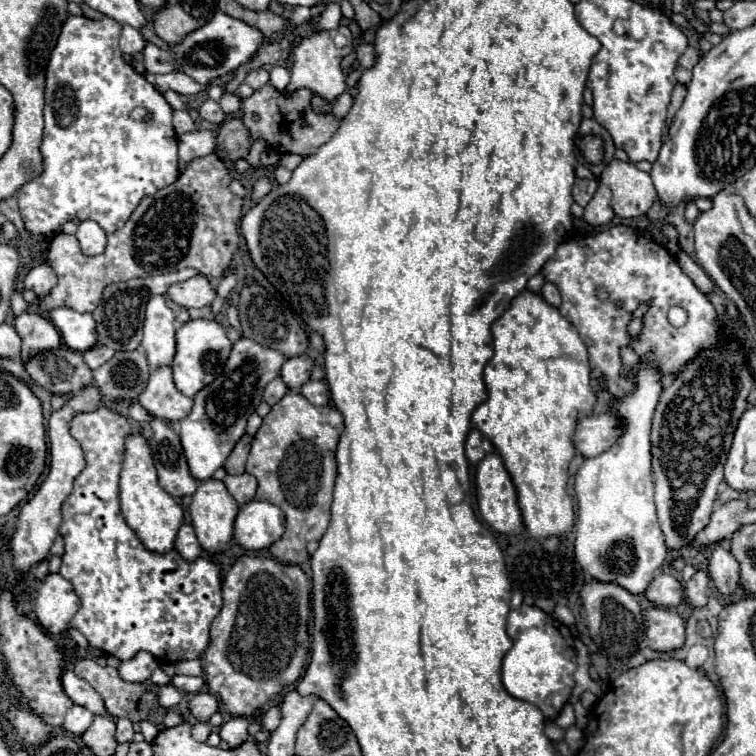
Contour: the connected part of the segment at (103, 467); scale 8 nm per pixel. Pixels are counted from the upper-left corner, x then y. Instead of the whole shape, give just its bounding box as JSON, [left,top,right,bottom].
[60,406,222,662]

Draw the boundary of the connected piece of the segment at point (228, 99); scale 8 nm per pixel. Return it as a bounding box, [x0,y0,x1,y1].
[220,92,240,116]

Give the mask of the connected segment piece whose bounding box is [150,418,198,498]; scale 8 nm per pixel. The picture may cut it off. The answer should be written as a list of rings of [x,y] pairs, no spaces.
[[[158,418],[152,420],[152,430],[154,438],[150,440],[150,450],[160,486],[174,498],[194,494],[198,482],[190,476],[178,434],[172,428],[166,428],[166,422]]]

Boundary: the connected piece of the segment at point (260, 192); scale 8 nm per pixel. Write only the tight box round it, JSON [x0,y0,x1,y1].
[250,176,272,202]

